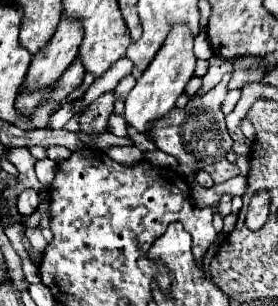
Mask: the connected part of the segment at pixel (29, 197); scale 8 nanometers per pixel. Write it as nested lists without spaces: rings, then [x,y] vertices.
[[[24,189],[24,191],[18,195],[18,213],[24,215],[24,217],[28,217],[28,215],[32,215],[32,213],[36,211],[38,203],[40,203],[38,191],[34,191],[34,189]]]

